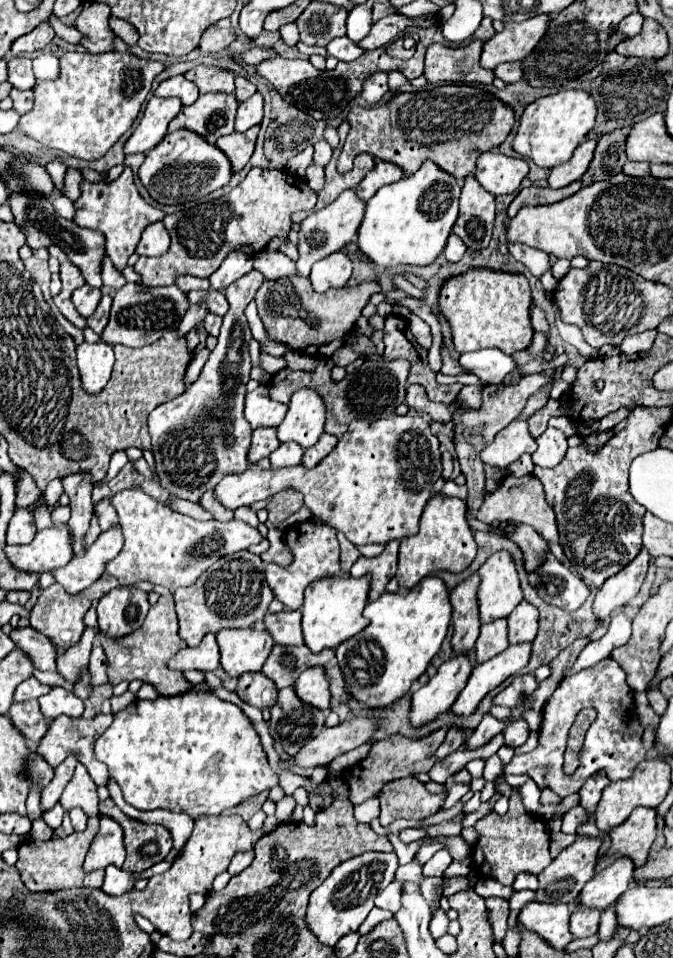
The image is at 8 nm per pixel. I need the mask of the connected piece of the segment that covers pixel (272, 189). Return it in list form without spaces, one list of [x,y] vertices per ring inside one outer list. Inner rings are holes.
[[[254,167],[228,195],[194,209],[182,209],[178,213],[166,215],[164,225],[172,237],[170,249],[160,257],[140,257],[134,267],[142,275],[142,281],[150,287],[172,285],[178,275],[210,277],[228,253],[240,251],[252,257],[260,253],[274,237],[286,237],[292,227],[292,213],[310,211],[314,205],[316,193],[304,179],[288,181],[284,171]],[[178,237],[186,237],[186,245]]]

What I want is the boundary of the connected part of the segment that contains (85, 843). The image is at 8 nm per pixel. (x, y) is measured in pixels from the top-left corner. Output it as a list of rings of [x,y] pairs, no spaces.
[[[98,817],[88,819],[88,827],[82,833],[72,833],[64,839],[50,839],[50,841],[24,841],[18,849],[16,869],[22,875],[24,885],[30,891],[62,891],[72,887],[102,887],[104,871],[92,871],[92,875],[84,875],[82,863],[90,849],[92,839],[98,833]]]

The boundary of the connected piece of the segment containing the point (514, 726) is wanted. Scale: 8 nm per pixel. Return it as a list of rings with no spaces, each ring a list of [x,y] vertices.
[[[518,719],[514,723],[508,723],[504,729],[504,745],[506,747],[520,747],[528,739],[528,723]]]

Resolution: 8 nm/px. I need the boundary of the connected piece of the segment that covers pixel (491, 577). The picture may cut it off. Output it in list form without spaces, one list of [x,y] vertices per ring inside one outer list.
[[[506,551],[494,553],[480,569],[478,609],[480,623],[508,617],[522,601],[522,591],[512,557]]]

